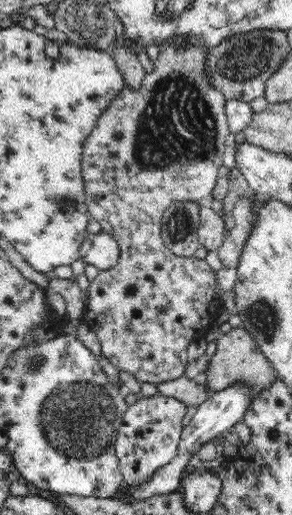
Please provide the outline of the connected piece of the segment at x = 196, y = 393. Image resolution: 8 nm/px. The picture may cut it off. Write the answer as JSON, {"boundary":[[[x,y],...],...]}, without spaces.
{"boundary":[[[185,375],[176,380],[158,383],[160,394],[186,403],[186,408],[198,408],[209,397],[209,392],[201,381],[192,381]]]}

